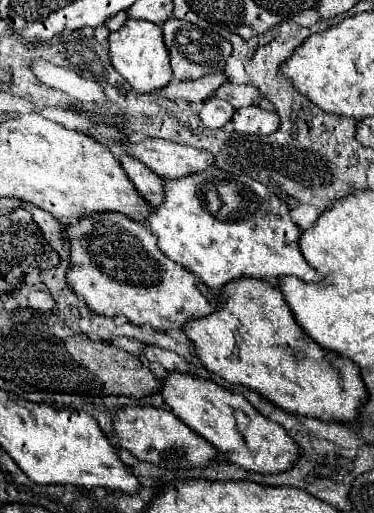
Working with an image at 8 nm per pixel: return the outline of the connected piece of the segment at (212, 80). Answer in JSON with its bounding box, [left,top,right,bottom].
[162,73,228,103]

